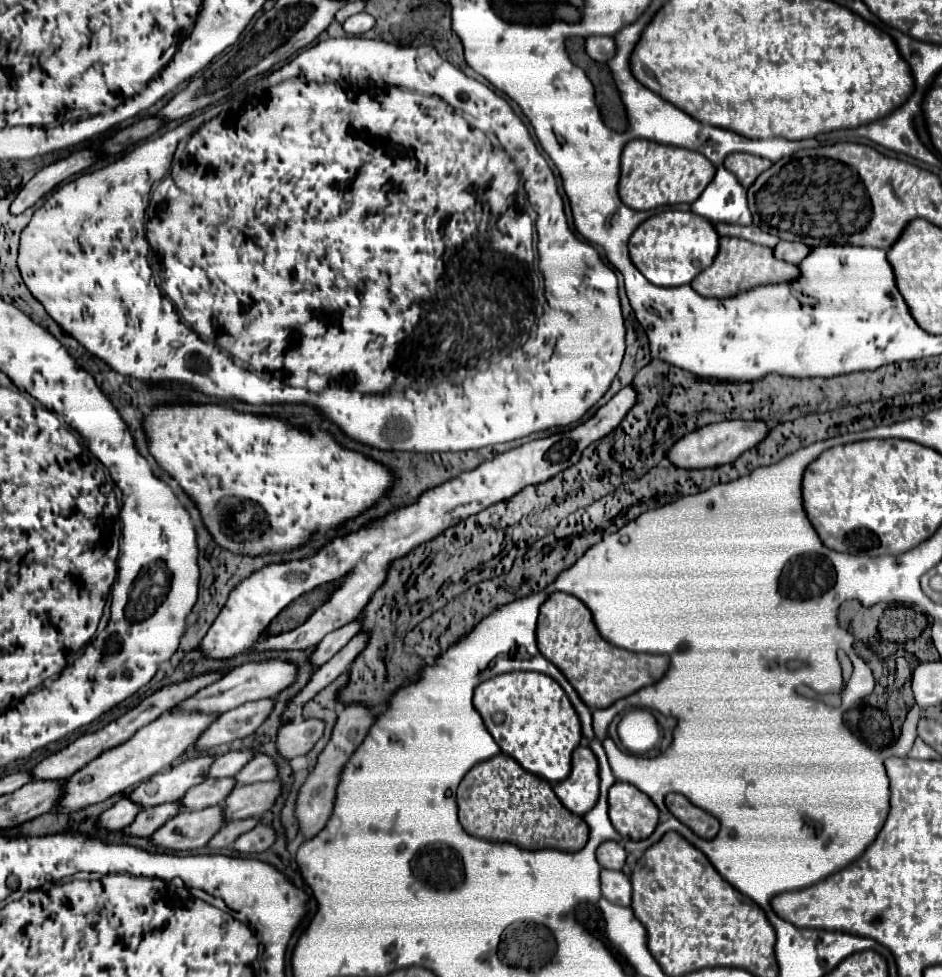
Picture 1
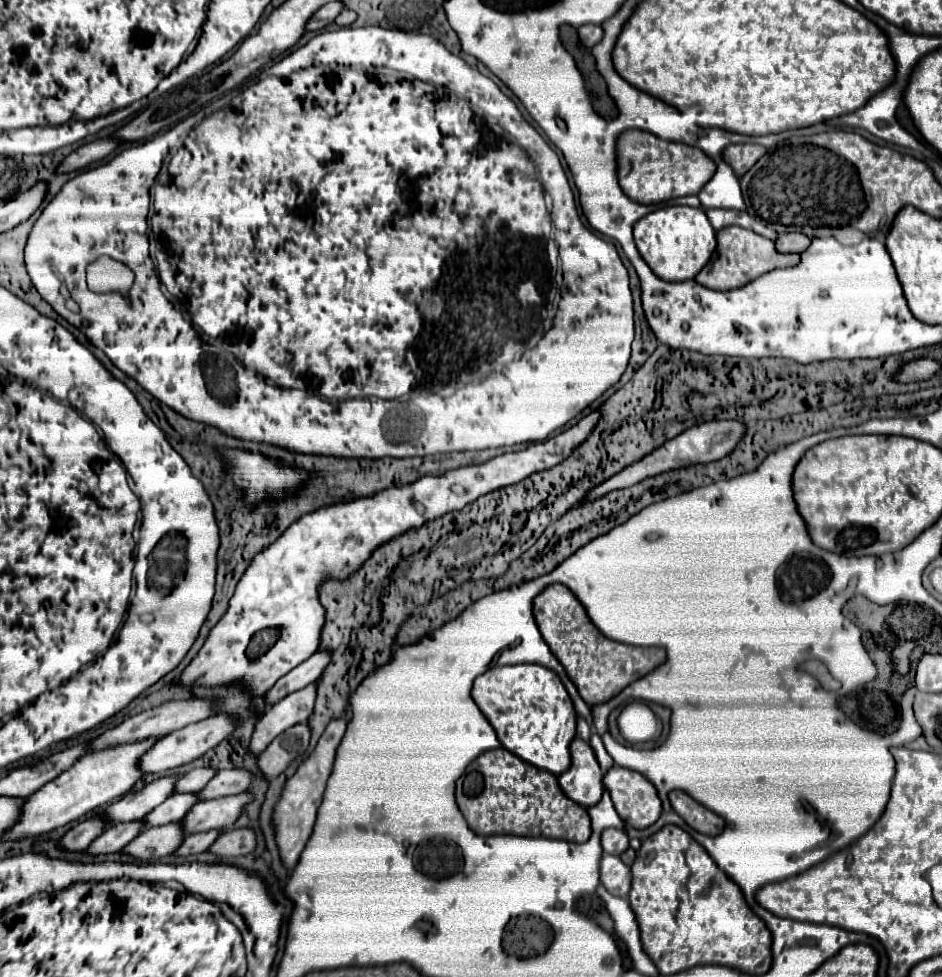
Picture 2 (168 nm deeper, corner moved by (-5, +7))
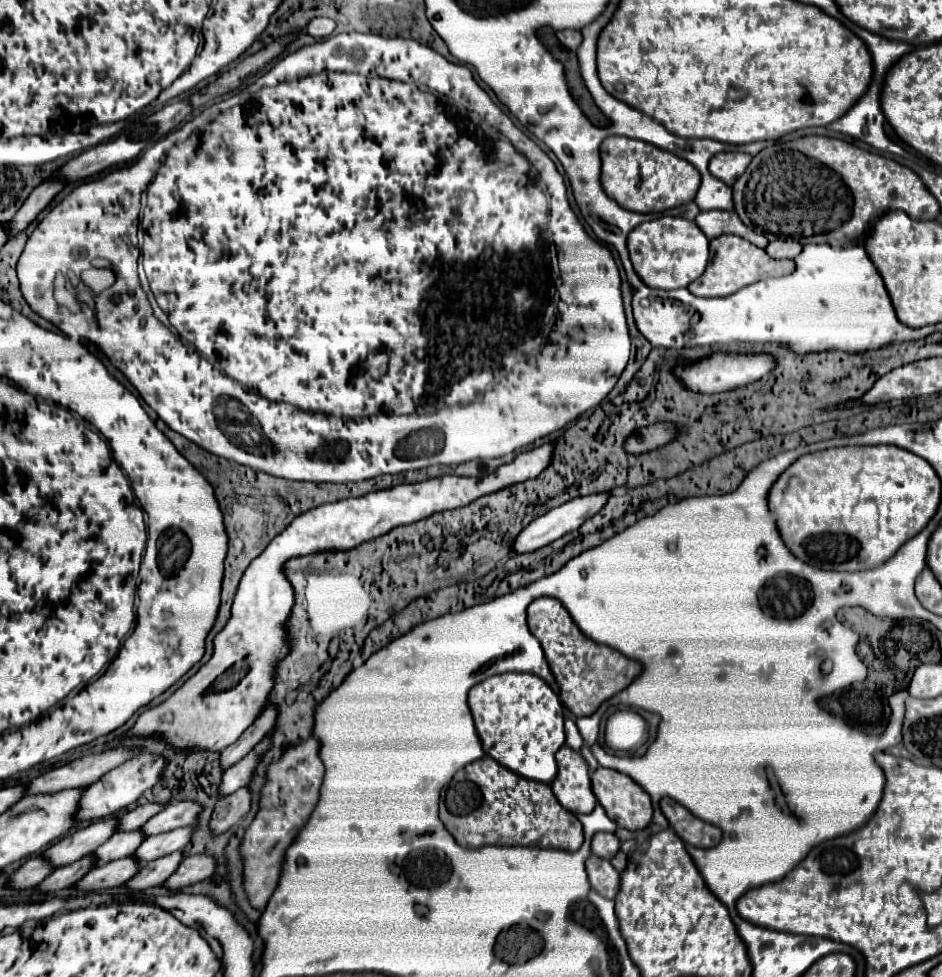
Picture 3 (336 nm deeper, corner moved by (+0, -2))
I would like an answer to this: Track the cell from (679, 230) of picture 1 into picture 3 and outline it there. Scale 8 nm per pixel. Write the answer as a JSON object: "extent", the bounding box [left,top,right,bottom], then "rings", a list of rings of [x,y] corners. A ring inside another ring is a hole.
{"extent":[627,217,709,289],"rings":[[[659,217],[641,223],[629,233],[627,239],[631,263],[645,285],[653,289],[681,289],[693,283],[707,267],[709,261],[709,239],[689,219],[683,217]]]}

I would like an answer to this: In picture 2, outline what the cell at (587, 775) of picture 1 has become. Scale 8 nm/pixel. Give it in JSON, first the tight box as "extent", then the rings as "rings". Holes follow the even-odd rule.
{"extent":[558,738,602,808],"rings":[[[574,738],[570,744],[570,768],[558,776],[560,788],[576,804],[588,808],[600,802],[602,796],[602,772],[596,762],[596,754],[588,742]]]}

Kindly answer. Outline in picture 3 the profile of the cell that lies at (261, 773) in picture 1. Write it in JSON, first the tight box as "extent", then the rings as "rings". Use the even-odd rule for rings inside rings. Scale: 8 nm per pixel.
{"extent":[143,801,199,835],"rings":[[[195,801],[171,803],[161,813],[151,817],[143,825],[143,831],[145,835],[157,835],[157,833],[165,833],[183,825],[191,825],[195,819],[199,819],[199,805]]]}

